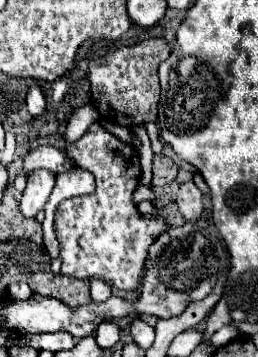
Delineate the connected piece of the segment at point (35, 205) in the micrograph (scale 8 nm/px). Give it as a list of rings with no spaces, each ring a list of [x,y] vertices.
[[[38,169],[28,175],[28,185],[20,199],[20,213],[24,217],[34,217],[46,205],[54,189],[54,181],[56,181],[56,175],[46,169]]]

